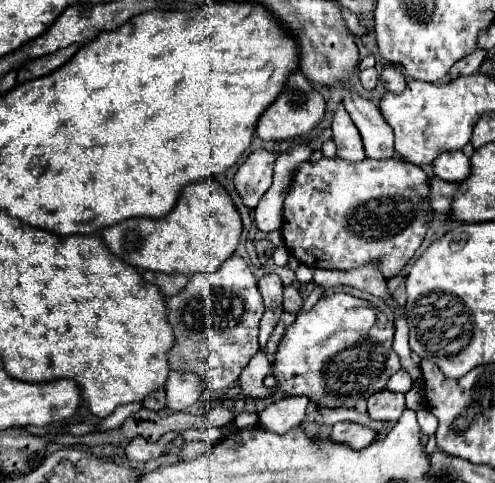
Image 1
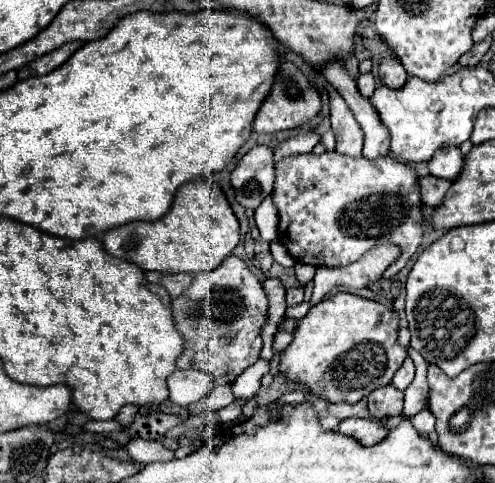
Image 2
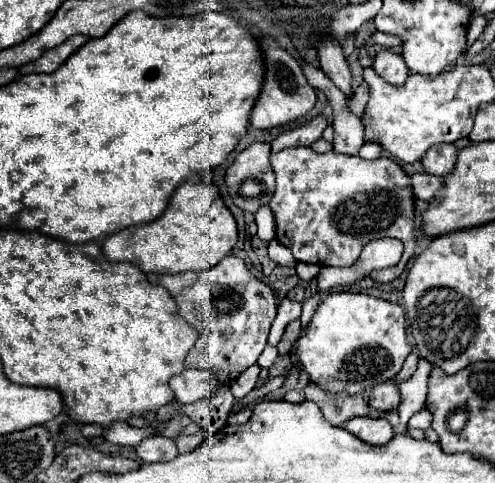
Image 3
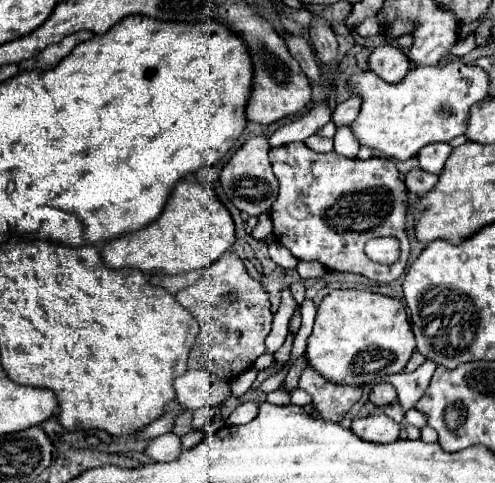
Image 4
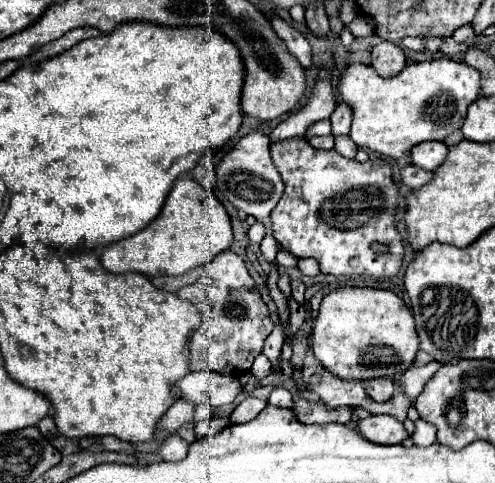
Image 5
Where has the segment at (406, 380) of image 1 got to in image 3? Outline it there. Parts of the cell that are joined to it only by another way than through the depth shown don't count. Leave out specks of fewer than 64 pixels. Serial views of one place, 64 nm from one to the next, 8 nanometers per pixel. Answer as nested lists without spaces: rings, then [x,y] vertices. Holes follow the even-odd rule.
[[[410,354],[408,358],[406,358],[406,362],[404,362],[404,366],[402,366],[402,370],[398,372],[398,376],[394,378],[394,382],[396,384],[402,384],[402,382],[406,382],[412,374],[414,374],[414,370],[416,370],[416,364],[418,364],[418,354]]]

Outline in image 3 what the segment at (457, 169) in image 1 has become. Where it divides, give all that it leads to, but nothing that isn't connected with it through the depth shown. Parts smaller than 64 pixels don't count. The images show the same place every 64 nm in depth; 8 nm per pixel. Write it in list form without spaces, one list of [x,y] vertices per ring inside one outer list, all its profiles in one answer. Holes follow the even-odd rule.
[[[440,144],[440,148],[432,148],[432,152],[424,156],[422,164],[428,174],[446,178],[454,170],[456,158],[458,158],[458,148],[454,144]]]

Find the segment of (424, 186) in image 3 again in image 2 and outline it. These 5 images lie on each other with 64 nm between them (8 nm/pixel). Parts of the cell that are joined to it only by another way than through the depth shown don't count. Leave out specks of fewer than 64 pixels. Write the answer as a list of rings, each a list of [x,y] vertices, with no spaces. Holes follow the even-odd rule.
[[[434,176],[420,178],[420,184],[422,184],[422,200],[426,206],[432,206],[432,208],[438,208],[440,202],[444,202],[444,196],[452,186],[450,180],[440,180]]]

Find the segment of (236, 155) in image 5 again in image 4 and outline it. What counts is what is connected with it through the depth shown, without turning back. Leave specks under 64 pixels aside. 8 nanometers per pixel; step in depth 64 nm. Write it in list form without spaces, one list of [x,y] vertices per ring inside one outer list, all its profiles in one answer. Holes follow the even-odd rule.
[[[264,136],[250,138],[230,158],[230,162],[224,166],[224,170],[220,174],[220,182],[222,182],[222,188],[228,194],[228,198],[232,200],[232,204],[240,212],[246,212],[248,216],[258,216],[262,212],[268,212],[272,202],[278,196],[278,180],[272,172],[272,166],[270,166],[270,160],[268,160],[268,150],[270,150],[270,144]]]

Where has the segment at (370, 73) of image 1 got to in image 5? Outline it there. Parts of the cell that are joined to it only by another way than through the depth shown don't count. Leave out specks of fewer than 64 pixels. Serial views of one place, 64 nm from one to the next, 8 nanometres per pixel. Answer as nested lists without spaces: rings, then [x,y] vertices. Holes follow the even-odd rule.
[[[340,102],[336,106],[336,110],[330,116],[332,120],[332,134],[340,136],[340,134],[348,134],[350,132],[350,124],[352,124],[352,108],[344,102]]]

